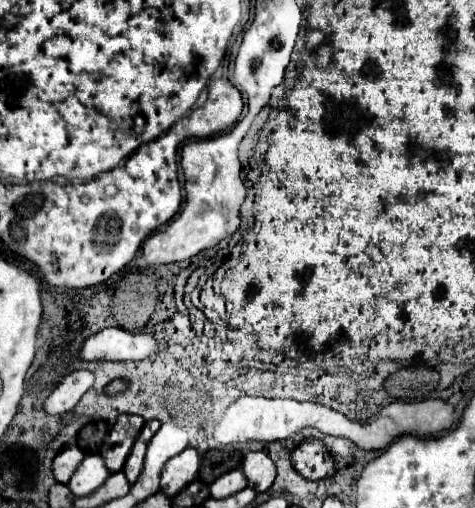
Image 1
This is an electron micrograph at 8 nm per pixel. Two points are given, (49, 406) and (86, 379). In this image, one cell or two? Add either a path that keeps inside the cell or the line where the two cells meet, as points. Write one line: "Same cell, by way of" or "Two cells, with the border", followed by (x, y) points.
Same cell, by way of (68, 392)

